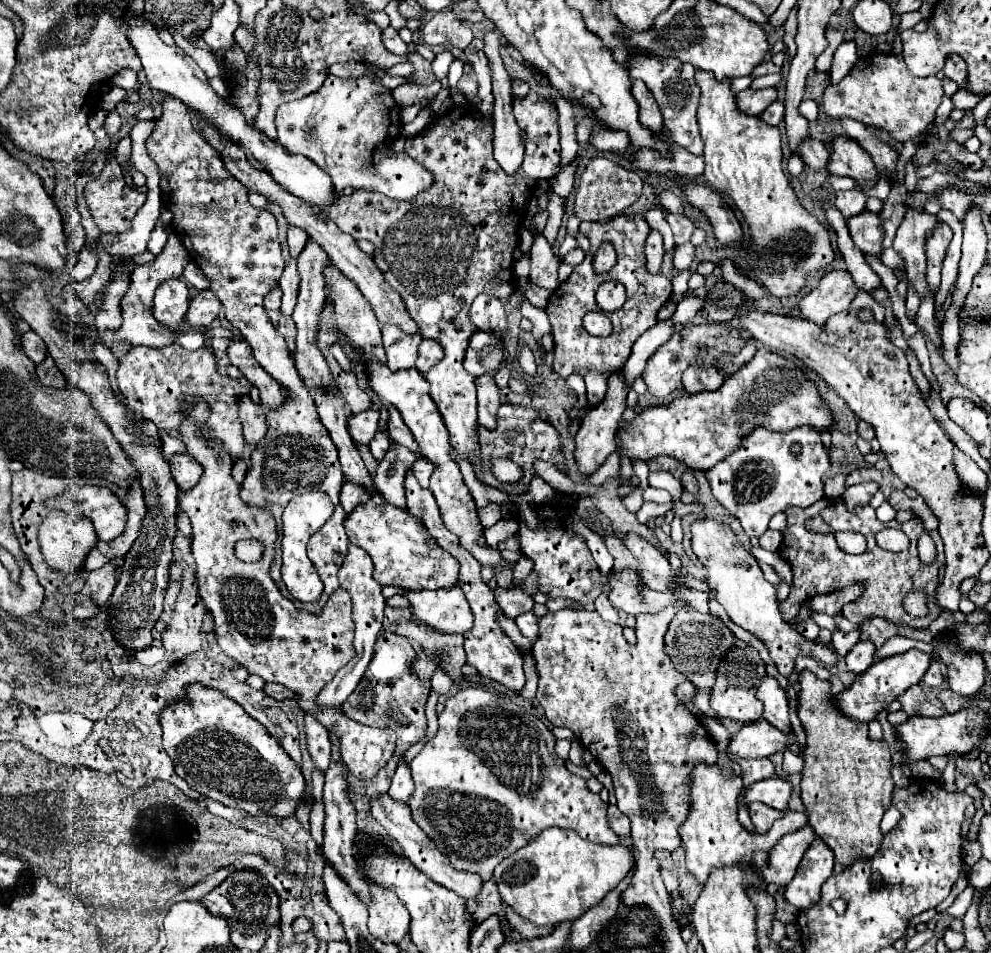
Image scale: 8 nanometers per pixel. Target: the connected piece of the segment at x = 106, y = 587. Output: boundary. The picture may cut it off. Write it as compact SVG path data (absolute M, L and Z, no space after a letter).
M113 561L87 575L89 595L99 609L105 609L105 605L115 589L115 583L117 583L117 567L113 565Z

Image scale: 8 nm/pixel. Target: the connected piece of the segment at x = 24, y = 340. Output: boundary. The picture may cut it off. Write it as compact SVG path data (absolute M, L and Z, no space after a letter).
M27 331L21 335L21 349L35 365L39 365L47 357L47 349L45 349L43 339L33 331Z

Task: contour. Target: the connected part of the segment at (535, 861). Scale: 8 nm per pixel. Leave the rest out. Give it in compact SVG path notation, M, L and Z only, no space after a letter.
M547 829L527 847L501 861L493 879L497 881L503 903L507 903L517 915L535 925L555 927L561 921L575 921L587 909L597 905L609 889L617 887L631 867L633 857L629 857L625 845L597 845L563 829Z

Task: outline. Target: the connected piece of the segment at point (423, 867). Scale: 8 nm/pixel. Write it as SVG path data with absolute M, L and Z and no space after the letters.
M383 793L379 795L377 799L371 799L369 797L369 803L371 803L371 815L377 819L379 825L385 827L387 835L397 841L397 845L401 847L403 855L421 871L425 873L429 879L433 879L435 883L455 891L457 895L461 895L463 899L469 899L473 895L477 895L481 891L481 879L473 877L473 873L461 873L457 869L453 869L453 865L449 865L449 857L445 857L443 853L439 853L439 849L433 845L433 841L429 841L429 837L425 837L425 833L421 833L421 829L415 825L413 817L411 817L411 811L409 811L409 805L407 803L399 803L399 801L393 801L389 793Z

